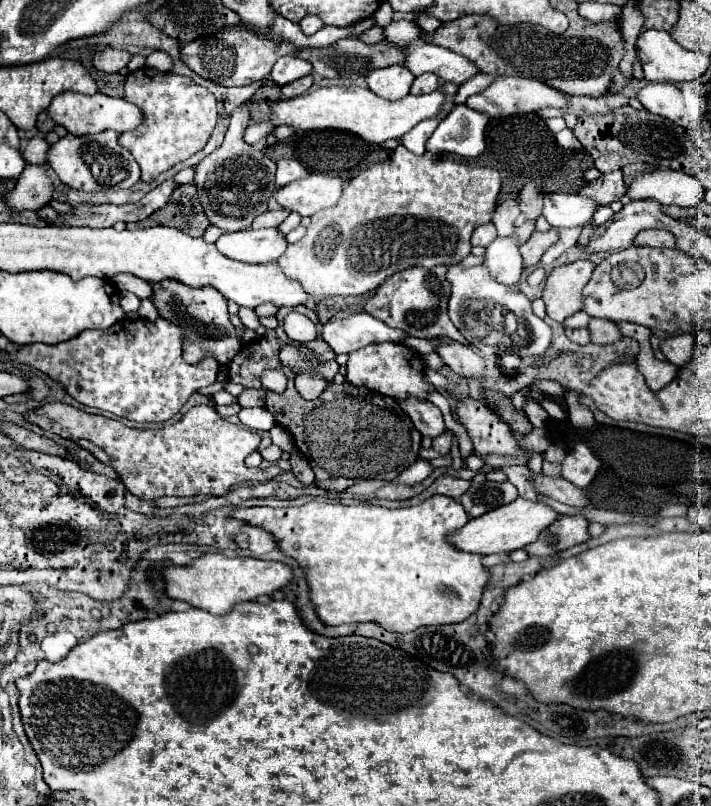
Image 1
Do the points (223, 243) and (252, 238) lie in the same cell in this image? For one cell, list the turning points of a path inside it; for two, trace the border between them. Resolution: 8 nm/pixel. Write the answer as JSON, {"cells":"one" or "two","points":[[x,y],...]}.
{"cells":"one","points":[[237,244]]}

